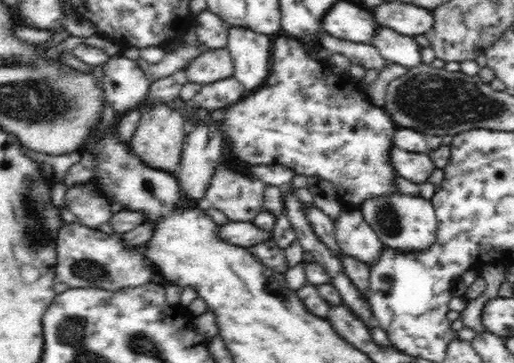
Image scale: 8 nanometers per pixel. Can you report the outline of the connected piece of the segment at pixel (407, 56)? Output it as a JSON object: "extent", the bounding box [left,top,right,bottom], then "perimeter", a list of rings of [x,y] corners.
{"extent":[370,26,422,68],"perimeter":[[[381,26],[375,28],[370,44],[379,50],[383,59],[397,63],[400,67],[414,68],[421,65],[422,47],[409,35],[401,35],[391,28]]]}

